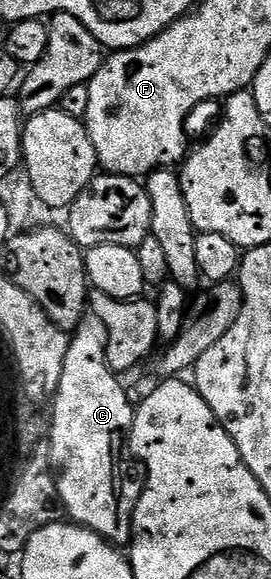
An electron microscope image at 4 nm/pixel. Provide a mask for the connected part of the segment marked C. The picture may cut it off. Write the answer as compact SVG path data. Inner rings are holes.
M90 312L82 319L80 325L72 331L70 340L70 347L68 348L68 356L64 356L64 372L60 372L60 384L58 385L54 398L54 415L50 418L50 434L48 430L48 442L50 438L50 450L48 449L48 457L52 463L53 469L56 471L56 481L58 484L58 497L60 499L60 506L63 511L66 510L71 514L69 517L73 519L79 526L85 526L86 529L96 532L100 537L105 538L107 542L122 548L130 541L130 533L132 532L132 520L134 519L134 509L138 503L138 497L142 495L142 487L144 485L143 479L134 475L135 463L128 457L128 442L127 434L130 425L134 422L134 411L136 409L135 403L130 403L130 398L126 395L124 387L118 383L119 375L115 370L106 363L106 325L104 320L100 320L98 315Z

